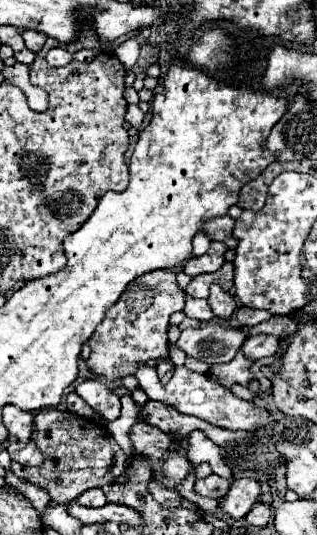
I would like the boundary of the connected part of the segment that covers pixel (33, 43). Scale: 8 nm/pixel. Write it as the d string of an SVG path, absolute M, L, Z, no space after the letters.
M23 29L23 31L19 31L19 33L21 33L21 37L25 39L25 47L27 47L27 49L31 49L33 53L39 53L39 51L41 51L41 47L43 47L43 35L41 35L41 33L29 31L29 29Z

